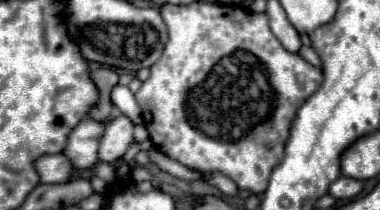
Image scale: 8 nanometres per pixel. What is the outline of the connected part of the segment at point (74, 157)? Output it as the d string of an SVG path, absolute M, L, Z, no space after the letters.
M87 117L83 119L69 135L69 147L65 149L65 155L69 155L71 163L75 163L75 169L89 169L97 163L97 149L99 139L105 131L105 125Z

